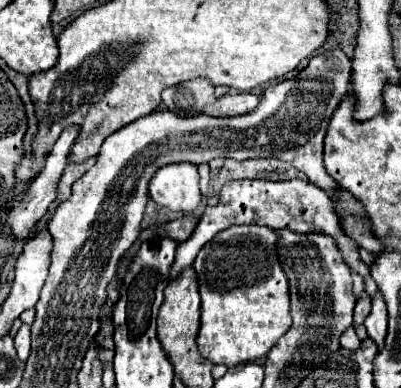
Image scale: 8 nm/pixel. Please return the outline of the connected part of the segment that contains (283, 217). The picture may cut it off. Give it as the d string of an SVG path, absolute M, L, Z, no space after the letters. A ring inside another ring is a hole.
M229 180L219 192L219 204L205 206L193 234L189 240L177 244L175 260L169 270L169 282L173 282L181 270L189 268L197 256L197 250L201 250L217 232L235 226L235 224L259 224L259 226L271 226L275 230L287 228L295 234L325 234L331 236L337 242L337 248L341 252L343 262L349 266L349 270L363 280L369 278L369 268L361 260L357 252L357 244L349 242L345 232L341 230L337 216L333 214L333 206L329 202L329 196L323 188L313 186L311 182L303 180L289 180L289 182L269 182L269 180Z

